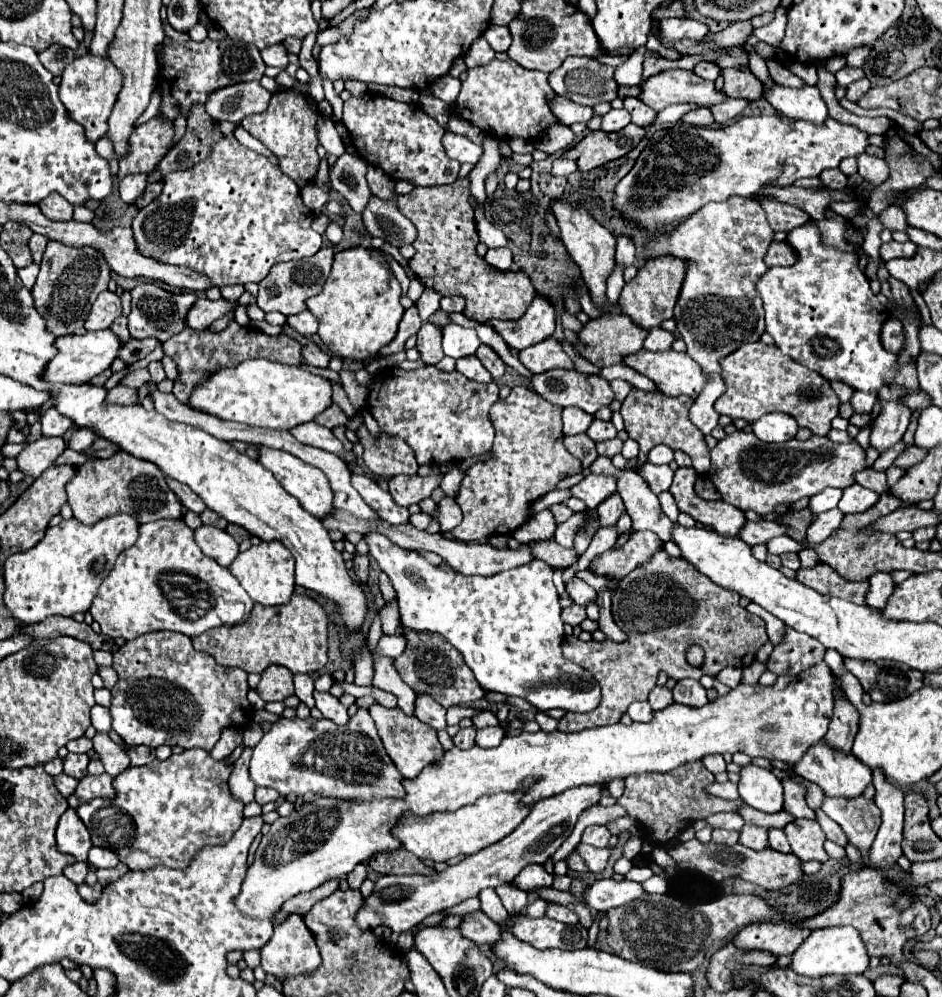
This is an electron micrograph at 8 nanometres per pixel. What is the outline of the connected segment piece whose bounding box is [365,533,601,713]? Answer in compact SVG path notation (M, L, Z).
M369 533L365 537L371 549L369 553L375 557L381 571L387 573L393 589L397 591L401 625L409 631L429 631L443 635L461 653L463 661L473 671L479 687L485 693L495 691L507 697L521 697L539 711L563 709L585 713L599 705L599 683L591 677L591 673L587 673L587 669L571 663L569 659L563 659L561 645L565 631L561 621L561 605L553 585L553 571L547 563L533 559L527 565L491 577L467 577L451 569L433 567L421 553L395 547L395 543L387 541L379 533Z

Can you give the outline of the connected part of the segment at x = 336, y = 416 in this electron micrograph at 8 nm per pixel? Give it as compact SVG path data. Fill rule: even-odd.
M333 403L333 405L331 405L327 411L323 411L323 415L319 415L315 421L317 421L319 425L327 427L327 429L335 429L335 427L345 427L345 425L347 425L347 415L343 415L341 407L337 407L337 405Z

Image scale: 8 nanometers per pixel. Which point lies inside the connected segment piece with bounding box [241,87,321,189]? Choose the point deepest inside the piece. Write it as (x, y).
(287, 127)

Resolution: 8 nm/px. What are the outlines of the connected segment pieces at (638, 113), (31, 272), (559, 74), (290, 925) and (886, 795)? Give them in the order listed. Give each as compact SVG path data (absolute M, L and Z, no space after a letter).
M627 97L625 99L625 109L631 113L631 121L639 127L648 127L655 123L655 117L657 113L651 111L645 103L639 103L639 99L635 97Z
M31 263L31 265L27 265L27 267L23 267L23 269L17 271L19 279L23 281L23 285L25 285L27 289L33 289L35 279L37 279L37 273L39 273L39 265L35 265L35 263Z
M569 57L559 69L549 73L549 85L557 95L587 107L617 97L613 67L591 57Z
M289 915L285 923L275 927L271 941L261 949L261 967L265 973L273 973L279 981L285 977L295 977L299 973L311 973L315 967L319 967L319 961L319 949L315 947L315 941L311 939L311 933L307 931L301 915Z
M873 769L875 803L881 809L881 827L869 851L869 865L891 867L901 855L903 839L903 791L887 781L881 769Z

